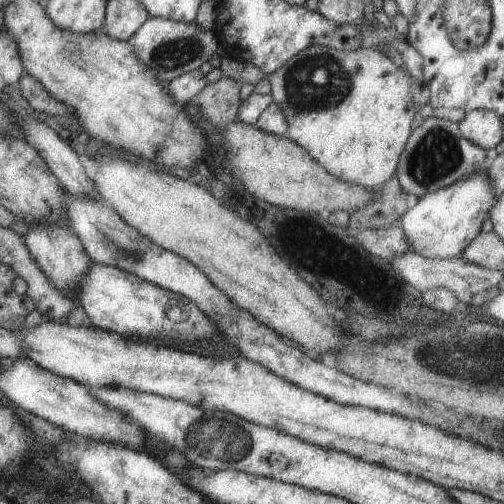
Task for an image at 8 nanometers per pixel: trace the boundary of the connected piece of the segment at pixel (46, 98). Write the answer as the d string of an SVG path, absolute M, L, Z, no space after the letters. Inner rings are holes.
M23 74L23 78L19 80L19 86L21 86L23 98L27 100L27 104L29 104L33 110L43 112L43 114L49 116L49 118L51 118L51 116L73 114L73 110L71 110L67 104L55 100L55 98L37 82L37 80L29 78L27 74Z

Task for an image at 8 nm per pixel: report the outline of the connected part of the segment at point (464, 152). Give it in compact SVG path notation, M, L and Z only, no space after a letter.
M429 118L411 132L405 150L399 158L397 164L397 174L395 178L399 180L401 188L407 194L415 194L417 200L423 198L425 194L433 194L437 190L449 188L453 184L457 184L459 180L471 178L477 172L487 168L487 158L485 158L483 148L479 148L477 144L471 144L467 138L461 136L459 124L449 122L449 120L439 120L439 118Z

